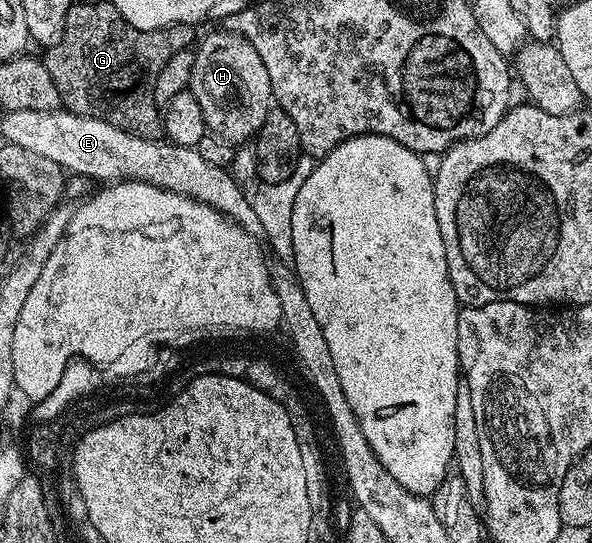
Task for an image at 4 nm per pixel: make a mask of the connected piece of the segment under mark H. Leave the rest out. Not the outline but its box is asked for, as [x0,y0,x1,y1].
[190,29,274,145]

